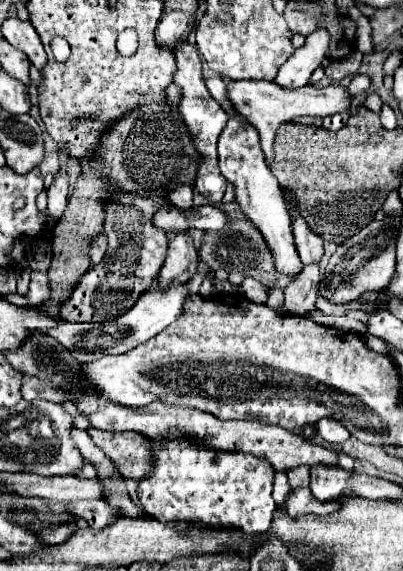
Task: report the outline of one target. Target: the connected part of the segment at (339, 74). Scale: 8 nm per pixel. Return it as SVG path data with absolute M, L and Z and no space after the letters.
M359 50L351 52L349 58L345 60L337 60L337 62L329 62L327 68L325 68L325 74L333 80L333 82L339 82L341 78L347 78L347 76L353 76L357 74L359 66L361 66L361 60L363 60L363 54Z

